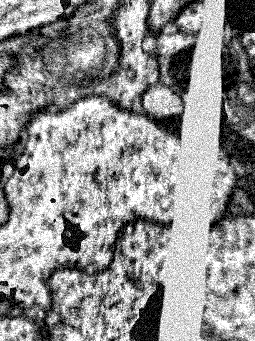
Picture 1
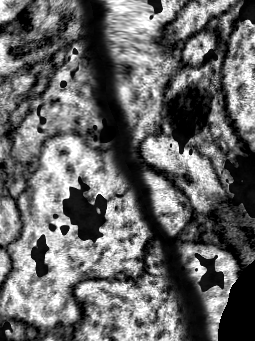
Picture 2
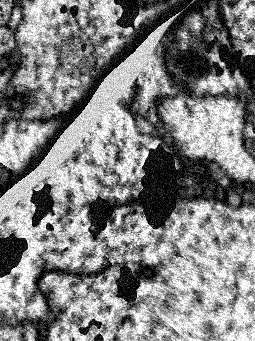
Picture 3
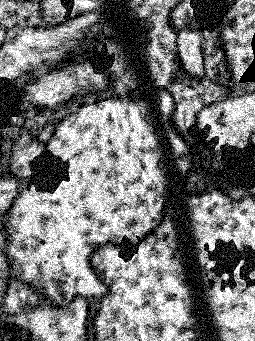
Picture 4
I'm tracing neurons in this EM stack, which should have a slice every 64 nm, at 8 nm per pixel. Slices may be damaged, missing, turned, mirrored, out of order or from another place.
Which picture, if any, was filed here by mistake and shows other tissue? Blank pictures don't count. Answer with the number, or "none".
none

